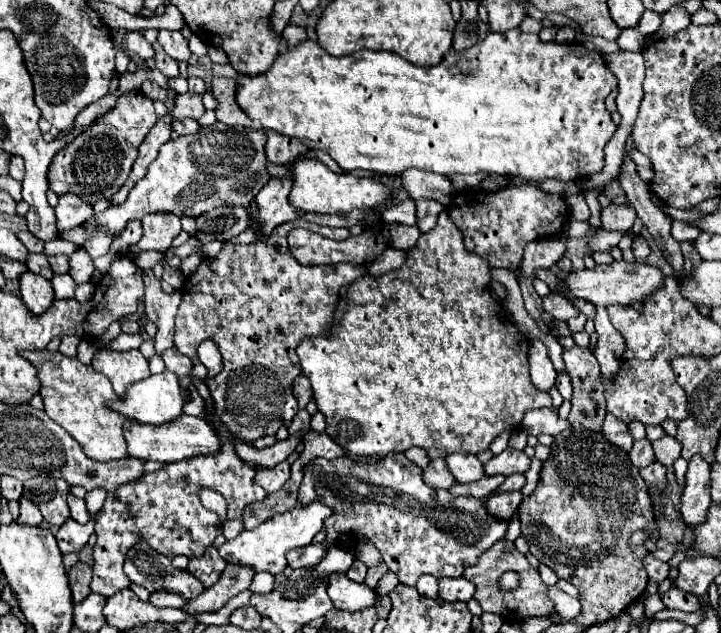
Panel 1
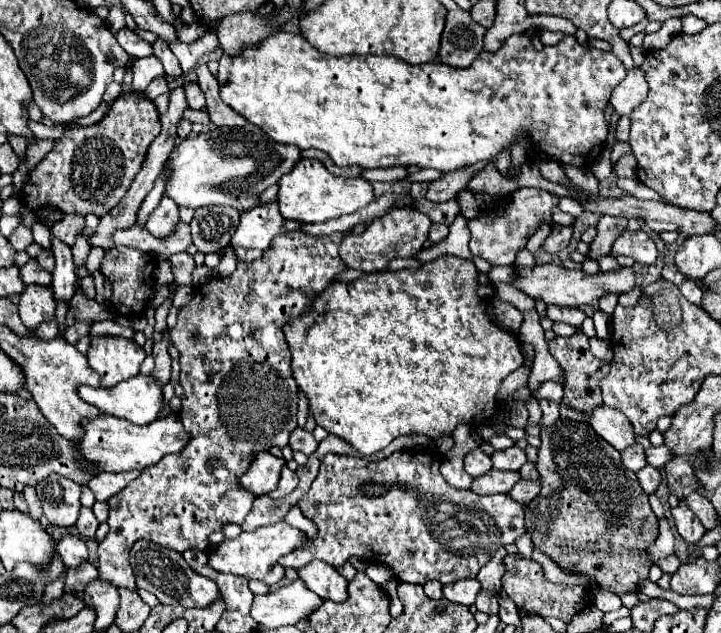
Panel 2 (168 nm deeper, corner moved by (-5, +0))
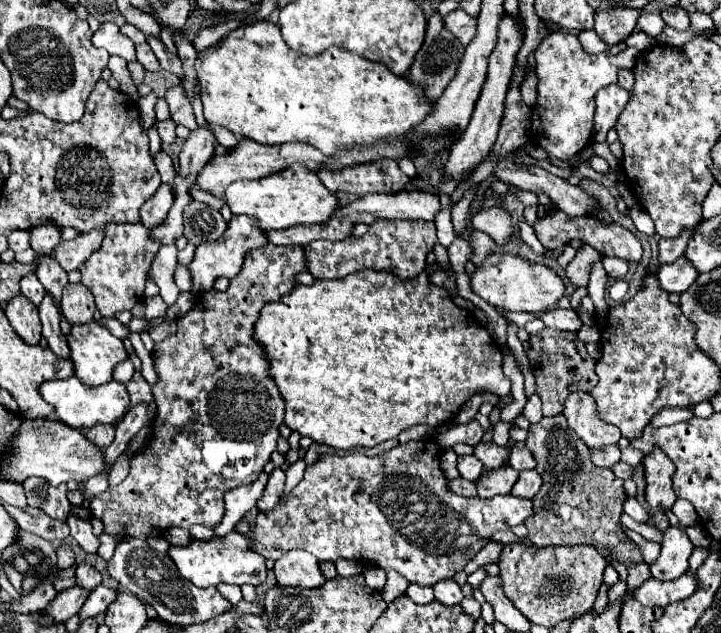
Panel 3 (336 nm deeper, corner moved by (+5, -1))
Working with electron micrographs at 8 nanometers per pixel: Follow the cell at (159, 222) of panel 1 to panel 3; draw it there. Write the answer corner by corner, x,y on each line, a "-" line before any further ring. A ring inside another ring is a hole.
162,183
156,191
156,195
152,195
152,199
148,199
148,203
144,203
144,207
140,209
140,219
148,229
158,227
166,215
168,209
172,207
174,195
172,195
172,187
168,183

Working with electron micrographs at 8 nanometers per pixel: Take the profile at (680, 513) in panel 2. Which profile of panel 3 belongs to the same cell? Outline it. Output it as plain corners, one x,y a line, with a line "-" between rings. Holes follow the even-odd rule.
670,527
660,543
660,555
650,565
652,577
660,581
674,581
688,571
688,557
694,549
682,527

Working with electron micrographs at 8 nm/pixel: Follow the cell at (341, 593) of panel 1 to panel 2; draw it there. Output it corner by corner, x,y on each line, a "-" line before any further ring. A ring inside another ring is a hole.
310,562
304,570
298,570
298,576
310,586
312,592
332,602
346,602
348,598
348,580
326,562

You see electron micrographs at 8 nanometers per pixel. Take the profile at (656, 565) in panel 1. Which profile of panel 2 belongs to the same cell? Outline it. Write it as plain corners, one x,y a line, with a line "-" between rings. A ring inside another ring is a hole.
666,518
660,520
660,534
658,534
656,542
650,546
650,550
646,550
646,552
648,552
648,558
652,564
658,564
658,560
674,554
674,534
672,534
672,528
668,526

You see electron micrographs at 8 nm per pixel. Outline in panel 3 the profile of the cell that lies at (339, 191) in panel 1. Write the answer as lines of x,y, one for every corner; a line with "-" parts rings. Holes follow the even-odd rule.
294,165
256,181
236,181
226,187
224,199
232,215
254,217
256,227
262,231
324,223
324,219
328,219
328,215
332,215
332,211
338,207
336,197
320,183
316,173
304,167
294,169

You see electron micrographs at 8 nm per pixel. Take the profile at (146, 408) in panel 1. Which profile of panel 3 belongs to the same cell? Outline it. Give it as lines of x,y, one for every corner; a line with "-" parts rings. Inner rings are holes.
70,377
62,381
44,381
38,387
42,399
54,407
56,419
72,429
92,427
92,423
112,423
112,419
120,419
128,409
128,391
122,383
108,381
98,387
88,387
80,379

